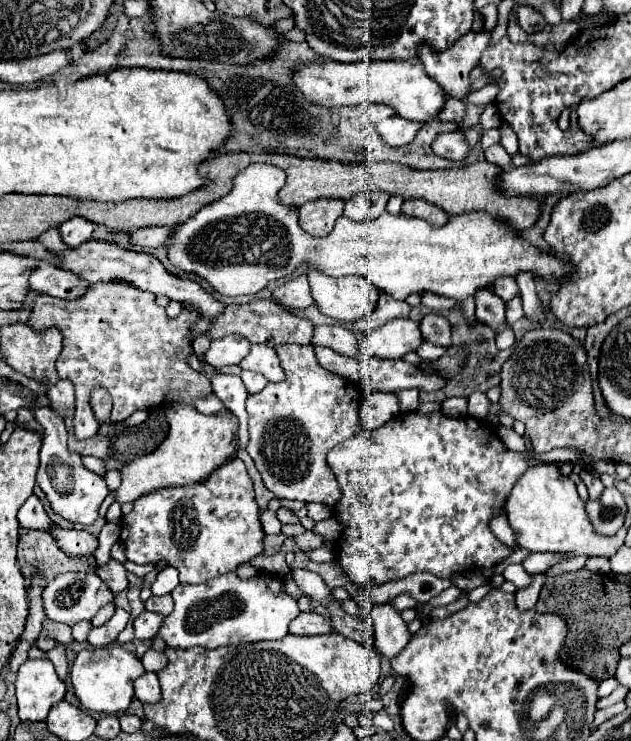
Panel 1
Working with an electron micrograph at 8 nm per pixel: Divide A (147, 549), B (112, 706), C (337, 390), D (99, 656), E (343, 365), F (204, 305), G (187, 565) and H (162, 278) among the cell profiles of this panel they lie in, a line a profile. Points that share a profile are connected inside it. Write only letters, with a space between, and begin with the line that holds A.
A G
B D
C
E
F H

